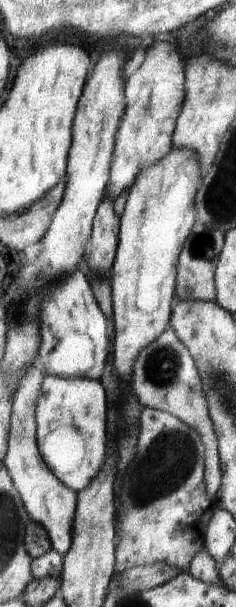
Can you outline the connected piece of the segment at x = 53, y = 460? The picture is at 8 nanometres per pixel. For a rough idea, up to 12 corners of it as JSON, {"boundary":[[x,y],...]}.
{"boundary":[[46,376],[38,440],[81,493],[108,462],[104,381]]}

